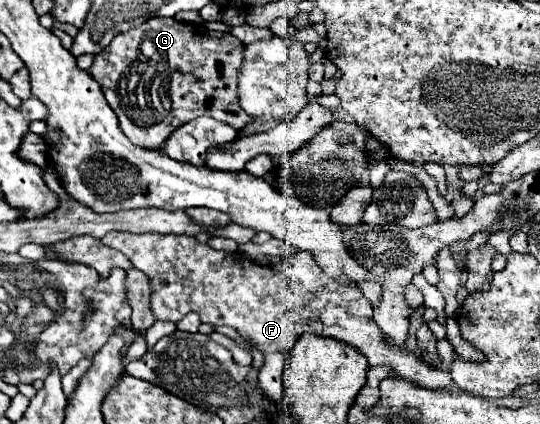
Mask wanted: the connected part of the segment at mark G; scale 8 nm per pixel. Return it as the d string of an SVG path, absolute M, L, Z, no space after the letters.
M150 18L142 26L114 36L110 46L94 56L94 64L88 74L102 86L104 98L120 120L124 136L140 148L160 150L168 136L198 116L216 118L234 130L244 130L252 118L244 114L236 98L236 78L242 66L244 50L242 42L230 32L216 32L216 36L202 24L184 24L174 18Z

